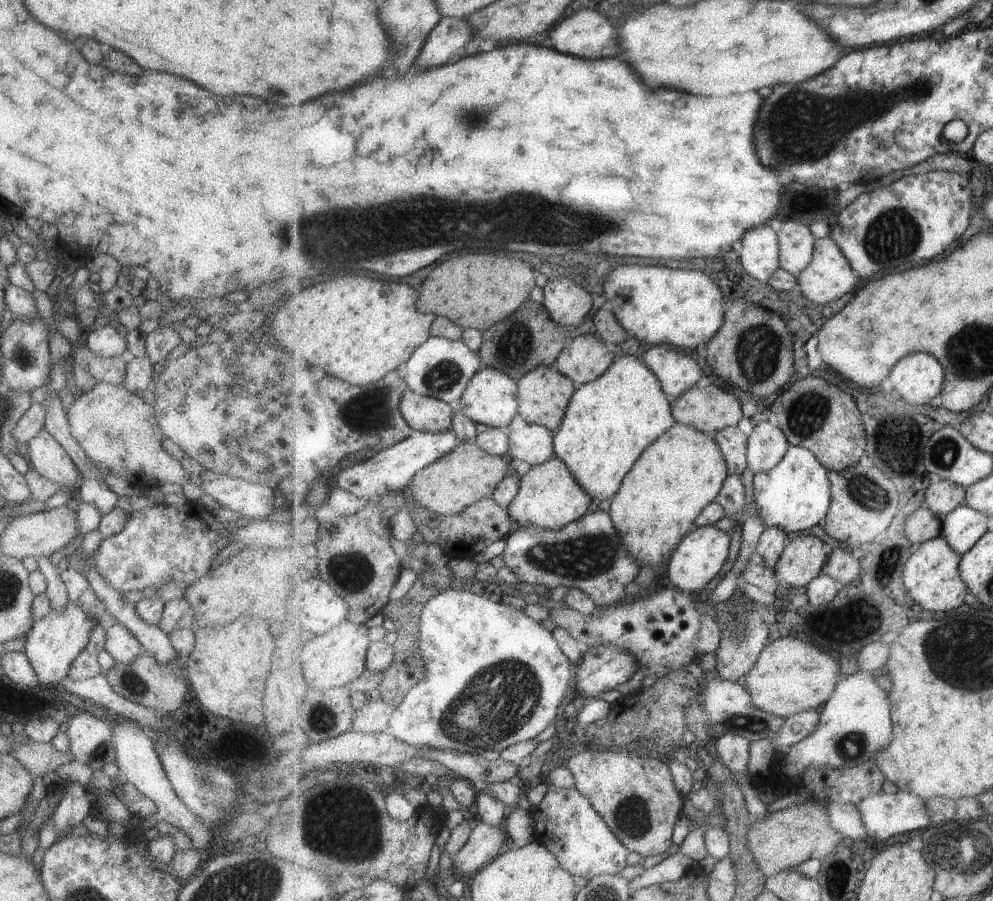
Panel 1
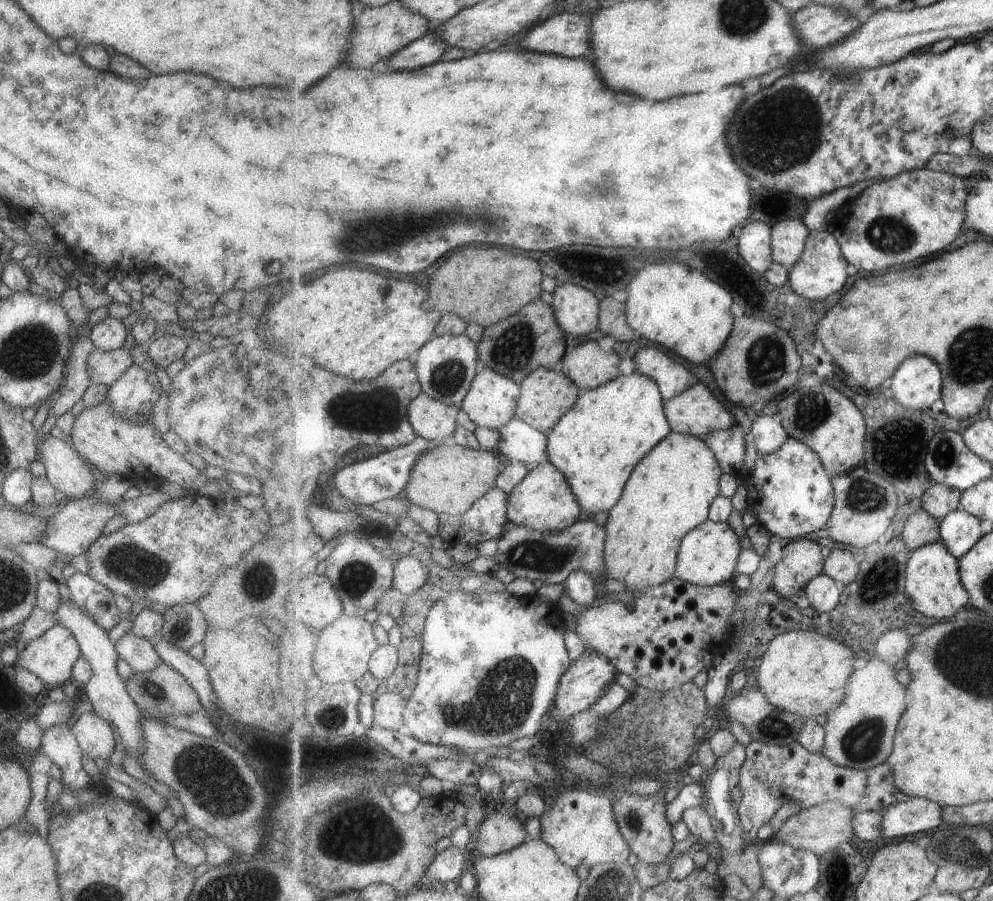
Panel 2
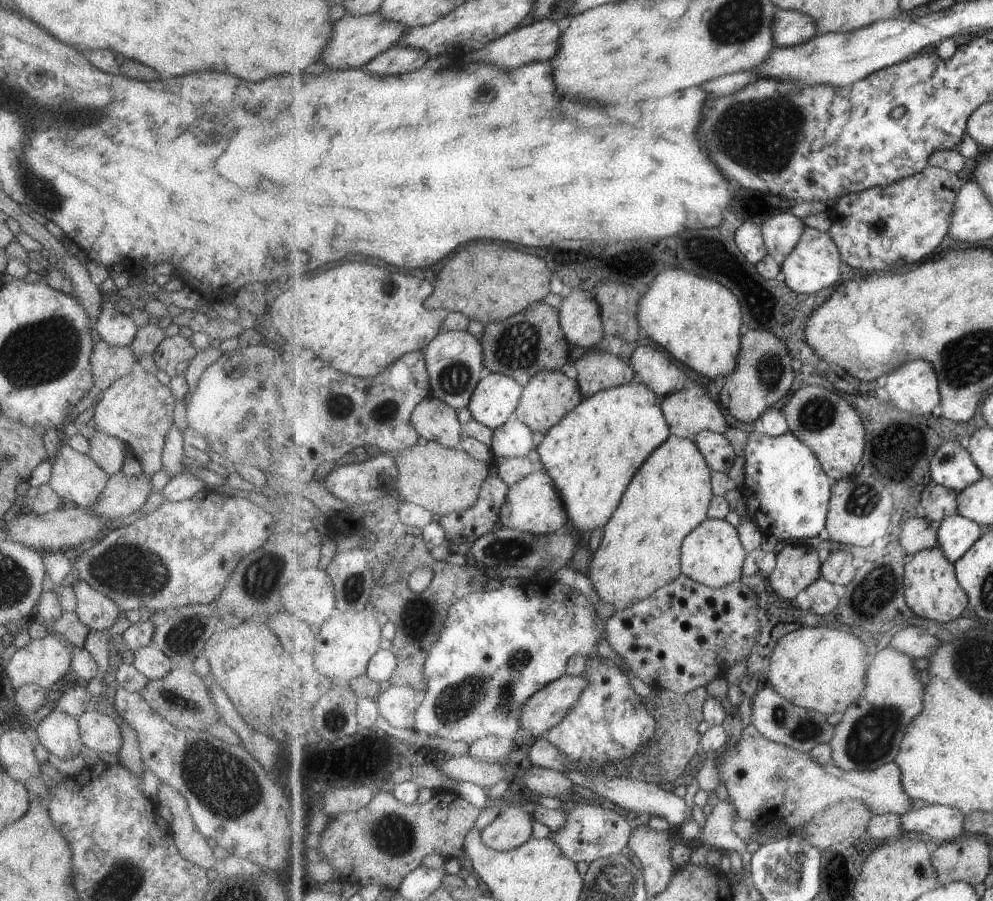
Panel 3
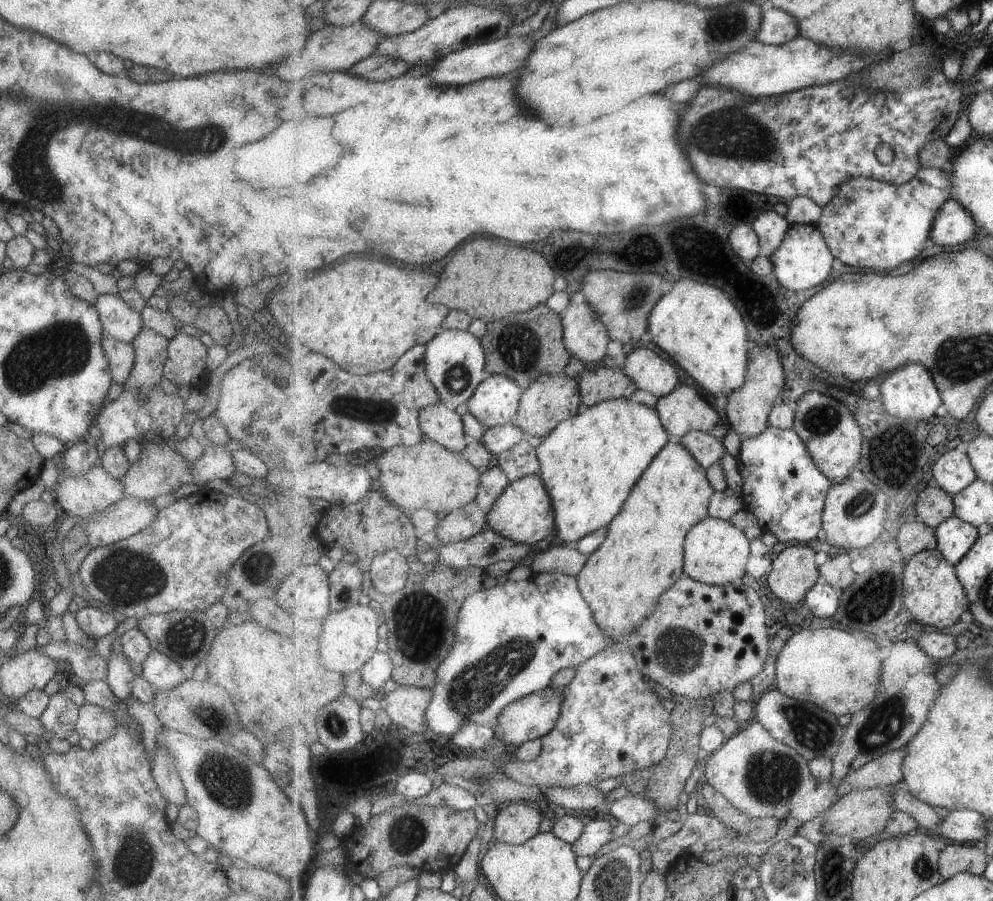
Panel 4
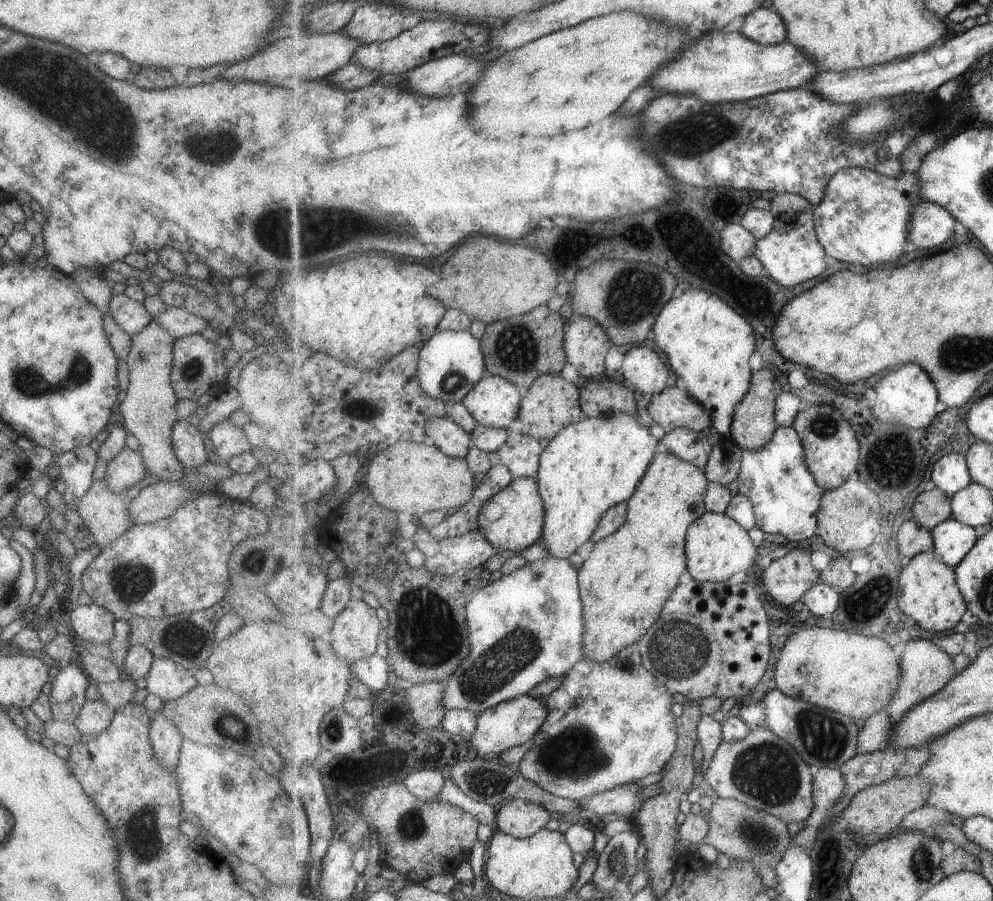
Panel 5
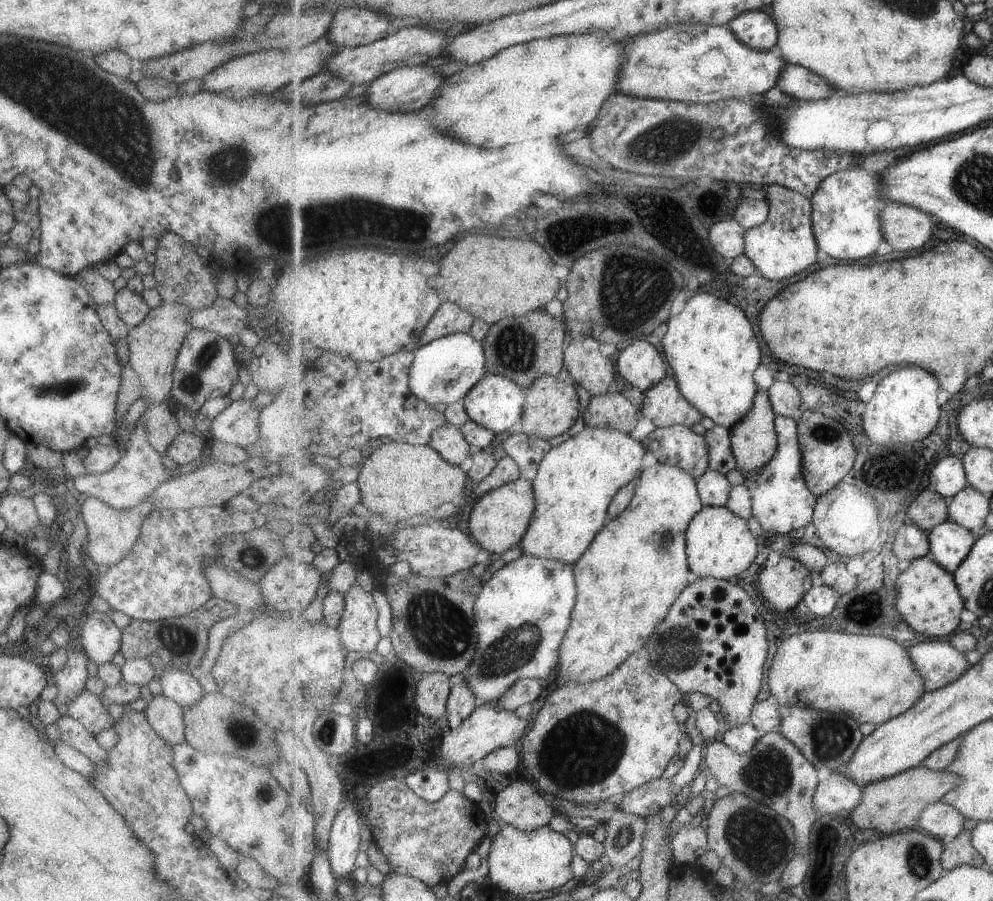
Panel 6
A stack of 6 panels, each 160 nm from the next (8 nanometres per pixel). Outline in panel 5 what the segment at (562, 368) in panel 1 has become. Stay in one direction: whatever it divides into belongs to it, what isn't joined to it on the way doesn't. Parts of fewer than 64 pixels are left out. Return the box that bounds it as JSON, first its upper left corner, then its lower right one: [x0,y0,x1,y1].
[580,378,636,418]

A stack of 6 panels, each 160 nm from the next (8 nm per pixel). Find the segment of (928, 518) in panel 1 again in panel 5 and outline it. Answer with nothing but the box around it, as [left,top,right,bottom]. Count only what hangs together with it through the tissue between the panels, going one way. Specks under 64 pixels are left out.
[898,519,935,559]

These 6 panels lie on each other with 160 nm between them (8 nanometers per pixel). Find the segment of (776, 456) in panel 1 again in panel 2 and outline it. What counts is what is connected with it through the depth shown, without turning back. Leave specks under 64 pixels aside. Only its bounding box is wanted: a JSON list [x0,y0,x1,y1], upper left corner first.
[750,412,790,455]

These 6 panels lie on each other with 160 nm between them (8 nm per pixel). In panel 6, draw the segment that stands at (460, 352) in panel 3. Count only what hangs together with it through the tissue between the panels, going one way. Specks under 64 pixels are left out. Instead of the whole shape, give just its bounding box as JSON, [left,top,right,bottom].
[410,333,487,405]

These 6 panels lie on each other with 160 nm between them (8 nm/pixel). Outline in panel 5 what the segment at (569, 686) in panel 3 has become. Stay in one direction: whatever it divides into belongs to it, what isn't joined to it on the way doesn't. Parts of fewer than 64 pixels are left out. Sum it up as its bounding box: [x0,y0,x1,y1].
[467,695,550,757]

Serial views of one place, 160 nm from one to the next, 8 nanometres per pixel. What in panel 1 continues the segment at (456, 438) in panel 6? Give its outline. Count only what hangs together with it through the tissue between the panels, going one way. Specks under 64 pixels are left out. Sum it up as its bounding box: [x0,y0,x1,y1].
[400,389,456,433]

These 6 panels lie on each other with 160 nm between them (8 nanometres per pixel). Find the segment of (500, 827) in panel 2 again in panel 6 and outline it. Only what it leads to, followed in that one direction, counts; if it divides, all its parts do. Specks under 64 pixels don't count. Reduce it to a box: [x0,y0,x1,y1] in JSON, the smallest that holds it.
[493,778,558,831]

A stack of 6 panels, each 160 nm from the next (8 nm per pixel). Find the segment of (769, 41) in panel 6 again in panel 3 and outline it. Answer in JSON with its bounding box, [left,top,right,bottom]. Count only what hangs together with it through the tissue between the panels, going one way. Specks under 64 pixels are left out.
[774,9,819,47]

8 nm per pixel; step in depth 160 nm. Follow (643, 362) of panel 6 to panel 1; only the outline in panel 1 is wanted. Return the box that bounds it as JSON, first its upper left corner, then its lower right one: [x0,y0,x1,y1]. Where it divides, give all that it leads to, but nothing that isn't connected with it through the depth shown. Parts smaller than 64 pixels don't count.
[641,345,703,398]

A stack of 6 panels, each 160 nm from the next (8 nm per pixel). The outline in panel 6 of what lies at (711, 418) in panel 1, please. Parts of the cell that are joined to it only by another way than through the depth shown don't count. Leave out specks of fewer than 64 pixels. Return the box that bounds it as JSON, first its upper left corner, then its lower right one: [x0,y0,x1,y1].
[640,376,704,427]

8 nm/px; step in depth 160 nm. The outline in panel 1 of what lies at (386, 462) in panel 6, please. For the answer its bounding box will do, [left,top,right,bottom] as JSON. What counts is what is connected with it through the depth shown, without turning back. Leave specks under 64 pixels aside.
[411,442,514,515]

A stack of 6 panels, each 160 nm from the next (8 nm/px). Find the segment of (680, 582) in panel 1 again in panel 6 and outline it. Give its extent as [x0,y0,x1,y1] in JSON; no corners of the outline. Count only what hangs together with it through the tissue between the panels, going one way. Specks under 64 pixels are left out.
[687,506,757,580]

